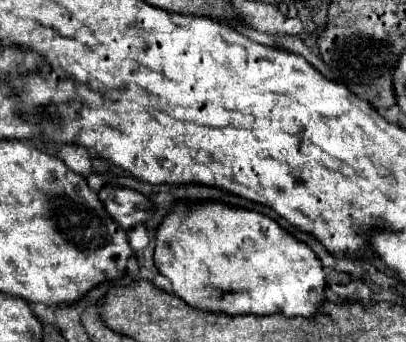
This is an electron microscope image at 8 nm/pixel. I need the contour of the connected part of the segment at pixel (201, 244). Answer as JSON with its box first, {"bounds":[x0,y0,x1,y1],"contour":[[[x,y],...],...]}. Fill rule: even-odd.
{"bounds":[154,203,326,319],"contour":[[[200,203],[194,207],[186,207],[186,205],[178,205],[174,207],[174,211],[166,217],[166,221],[162,223],[162,227],[156,233],[156,251],[154,251],[154,261],[160,269],[160,273],[164,277],[168,277],[174,285],[174,295],[184,299],[190,307],[194,309],[204,309],[208,313],[228,313],[228,315],[274,315],[280,313],[284,317],[306,317],[306,319],[314,319],[314,315],[318,315],[318,311],[322,309],[322,305],[326,303],[326,275],[322,269],[320,259],[316,257],[316,253],[302,241],[294,239],[292,235],[288,235],[276,221],[272,221],[270,217],[256,213],[256,211],[246,211],[246,209],[234,209],[228,207],[224,203]]]}

